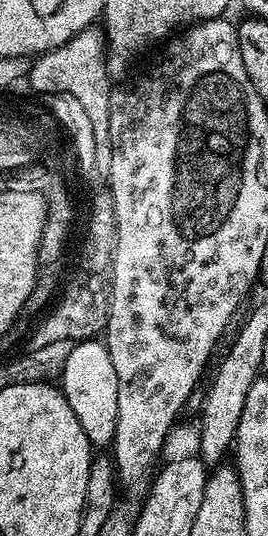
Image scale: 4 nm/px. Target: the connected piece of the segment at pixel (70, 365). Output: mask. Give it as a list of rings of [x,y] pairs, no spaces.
[[[99,338],[85,339],[73,346],[65,363],[62,390],[86,437],[97,448],[107,448],[118,421],[118,373],[114,373],[114,361],[110,361],[108,348]]]

